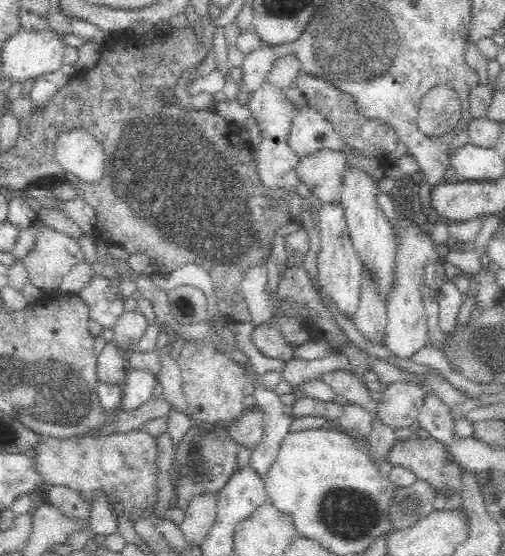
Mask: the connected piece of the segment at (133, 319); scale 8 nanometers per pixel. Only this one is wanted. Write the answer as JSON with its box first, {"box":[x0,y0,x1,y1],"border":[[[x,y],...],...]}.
{"box":[111,311,147,354],"border":[[[123,311],[123,314],[113,325],[111,341],[120,351],[126,354],[139,344],[147,325],[147,318],[139,311]]]}

